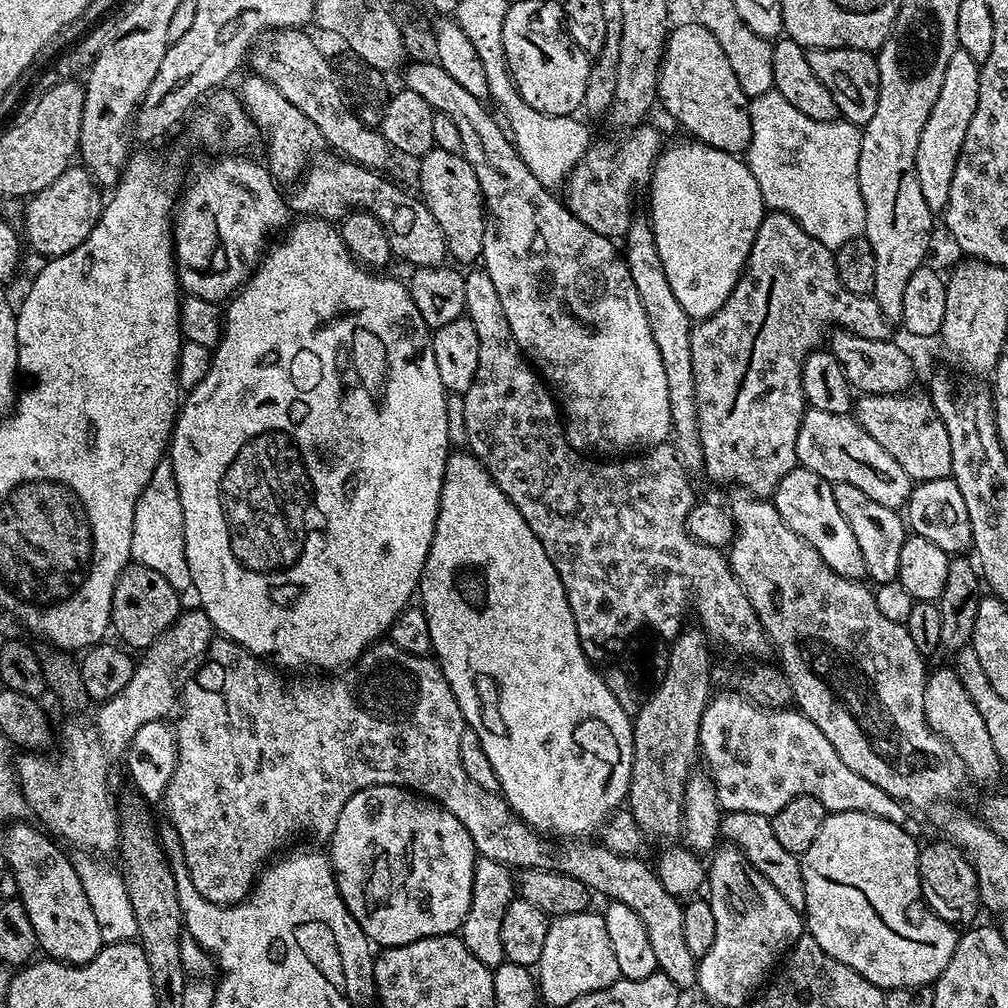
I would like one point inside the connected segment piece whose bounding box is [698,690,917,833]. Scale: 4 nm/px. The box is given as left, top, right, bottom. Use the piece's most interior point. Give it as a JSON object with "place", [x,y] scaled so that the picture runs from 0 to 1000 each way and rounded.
{"place":[752,751]}

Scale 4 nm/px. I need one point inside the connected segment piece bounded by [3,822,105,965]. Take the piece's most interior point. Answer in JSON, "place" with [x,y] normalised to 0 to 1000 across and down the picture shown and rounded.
{"place":[47,878]}

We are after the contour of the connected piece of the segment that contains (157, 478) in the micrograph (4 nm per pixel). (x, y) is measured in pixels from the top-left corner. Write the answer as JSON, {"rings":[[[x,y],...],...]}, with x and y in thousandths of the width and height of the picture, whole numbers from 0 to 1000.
{"rings":[[[160,458],[153,466],[149,478],[145,478],[145,486],[135,499],[133,506],[133,530],[131,531],[131,556],[141,562],[149,562],[149,565],[157,565],[169,581],[173,581],[176,587],[183,589],[190,583],[188,573],[188,562],[185,558],[185,534],[183,533],[183,515],[181,514],[181,494],[177,490],[177,482],[173,474],[173,466],[170,459]]]}

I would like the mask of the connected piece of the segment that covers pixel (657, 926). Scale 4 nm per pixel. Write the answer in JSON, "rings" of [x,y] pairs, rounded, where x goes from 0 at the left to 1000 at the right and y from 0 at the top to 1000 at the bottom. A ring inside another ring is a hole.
{"rings":[[[563,835],[552,849],[551,864],[561,865],[576,873],[588,886],[596,885],[604,889],[604,894],[625,899],[633,911],[637,911],[637,919],[641,919],[641,927],[645,931],[645,939],[649,942],[651,959],[665,970],[672,980],[689,981],[692,976],[692,949],[685,946],[681,938],[681,930],[677,927],[677,907],[679,897],[672,890],[666,889],[657,879],[654,869],[646,860],[643,861],[631,849],[609,847],[609,843],[601,843],[594,835]]]}

